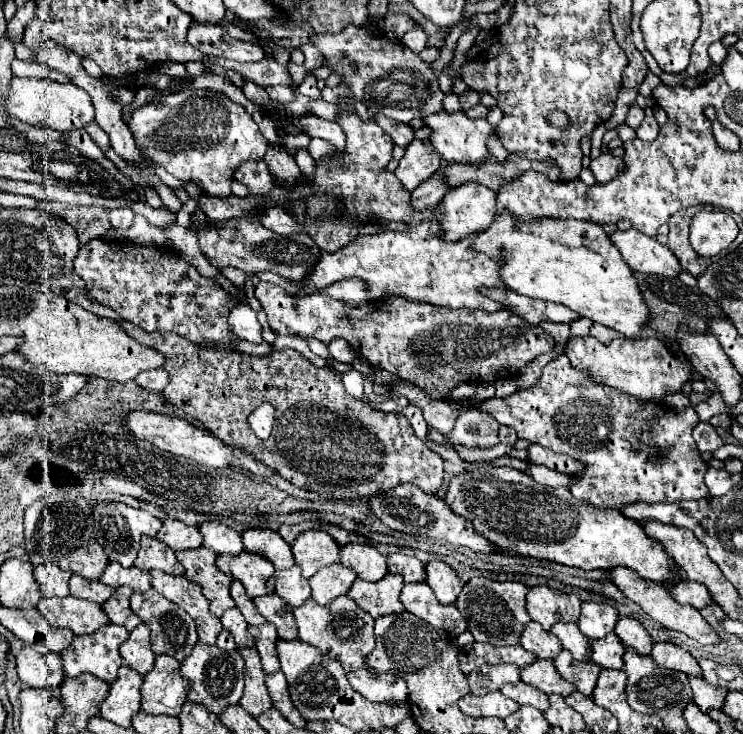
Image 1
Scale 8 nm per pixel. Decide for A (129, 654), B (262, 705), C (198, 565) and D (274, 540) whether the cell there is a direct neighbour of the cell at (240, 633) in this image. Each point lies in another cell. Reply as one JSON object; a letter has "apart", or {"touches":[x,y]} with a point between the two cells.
{"A":"apart","B":{"touches":[246,647]},"C":{"touches":[225,611]},"D":"apart"}

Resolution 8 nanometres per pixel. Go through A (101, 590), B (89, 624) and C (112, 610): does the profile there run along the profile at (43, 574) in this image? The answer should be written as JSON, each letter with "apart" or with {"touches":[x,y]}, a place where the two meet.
{"A":{"touches":[68,584]},"B":{"touches":[56,597]},"C":"apart"}

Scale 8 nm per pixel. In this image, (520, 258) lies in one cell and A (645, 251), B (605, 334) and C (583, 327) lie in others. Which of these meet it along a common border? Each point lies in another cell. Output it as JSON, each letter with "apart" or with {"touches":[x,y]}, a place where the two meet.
{"A":{"touches":[619,253]},"B":{"touches":[609,327]},"C":{"touches":[586,318]}}

